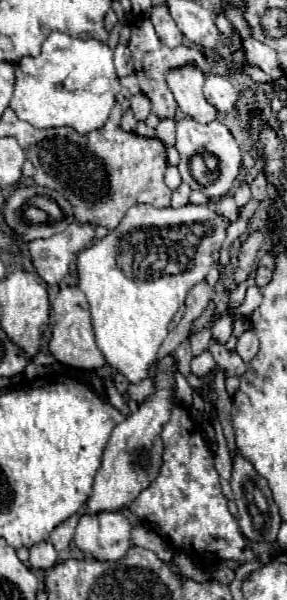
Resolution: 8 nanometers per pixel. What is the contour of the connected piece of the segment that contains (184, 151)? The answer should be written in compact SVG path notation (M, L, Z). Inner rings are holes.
M186 116L184 120L180 120L176 124L178 128L178 136L176 136L176 148L180 152L180 164L178 164L178 170L180 170L180 176L184 182L188 182L188 186L192 190L198 190L202 192L204 196L212 198L212 200L218 200L222 196L226 196L230 192L230 188L234 186L234 180L238 178L240 174L240 148L234 140L234 136L230 134L230 130L220 122L220 120L214 120L212 124L200 124L196 120L192 120L190 116ZM200 152L210 152L212 156L218 158L218 178L214 184L210 186L200 186L196 180L192 180L192 174L190 174L190 158L194 154L200 154Z

